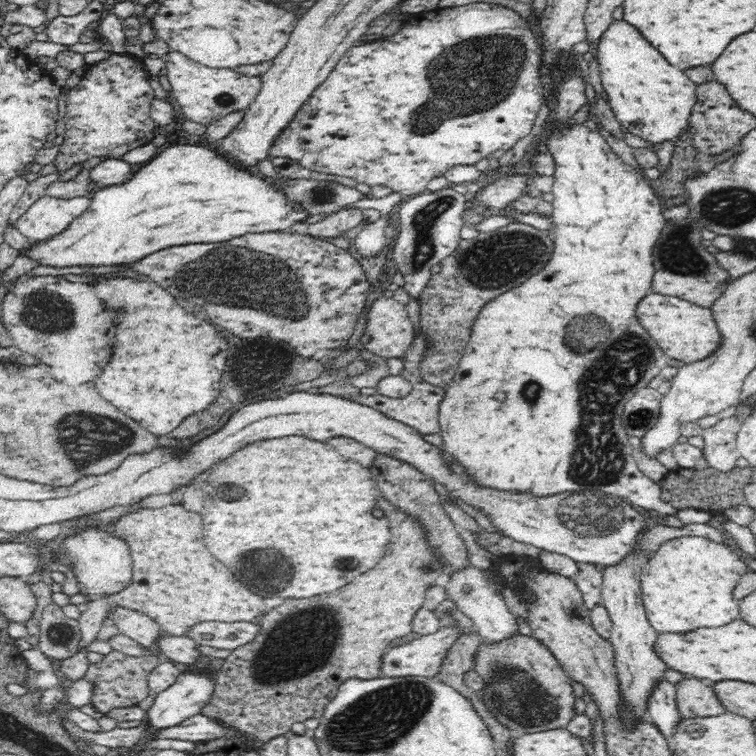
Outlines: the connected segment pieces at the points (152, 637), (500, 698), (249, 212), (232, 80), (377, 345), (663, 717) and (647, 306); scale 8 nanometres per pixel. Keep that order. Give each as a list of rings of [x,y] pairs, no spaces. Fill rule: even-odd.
[[[116,607],[111,615],[118,632],[140,643],[148,650],[162,636],[160,625],[152,618],[124,607]]]
[[[518,633],[507,641],[490,643],[488,645],[484,645],[482,643],[482,645],[479,646],[479,651],[477,652],[477,656],[475,658],[475,672],[477,672],[487,684],[487,686],[480,692],[482,701],[486,702],[486,706],[490,708],[491,712],[494,712],[494,716],[496,716],[499,722],[502,722],[502,724],[504,724],[506,728],[510,728],[510,730],[516,730],[516,732],[520,732],[520,736],[525,734],[534,734],[537,732],[551,731],[554,729],[566,729],[567,724],[577,715],[574,709],[575,696],[571,690],[570,676],[565,672],[562,666],[560,666],[560,663],[558,663],[556,657],[552,655],[550,650],[548,650],[546,646],[540,643],[540,641],[535,639],[533,636],[528,637]]]
[[[175,144],[154,157],[133,177],[120,186],[106,187],[91,194],[90,208],[73,220],[62,234],[44,242],[32,244],[25,254],[42,265],[51,267],[98,267],[130,264],[158,252],[162,248],[185,244],[214,244],[248,233],[276,232],[290,228],[306,219],[306,211],[286,202],[286,195],[270,186],[273,180],[258,178],[248,170],[238,168],[220,153],[204,146]]]
[[[168,52],[164,59],[171,86],[169,94],[176,100],[181,113],[192,122],[206,126],[227,114],[245,111],[260,92],[260,77],[243,76],[229,68],[208,68],[178,52]]]
[[[381,297],[367,312],[360,343],[376,356],[400,359],[410,349],[415,334],[415,325],[405,306],[394,298]]]
[[[662,679],[648,699],[644,721],[650,722],[664,735],[664,738],[670,740],[681,719],[675,686]]]
[[[650,294],[638,304],[636,316],[661,352],[684,365],[707,359],[722,346],[722,336],[711,310],[686,300]]]

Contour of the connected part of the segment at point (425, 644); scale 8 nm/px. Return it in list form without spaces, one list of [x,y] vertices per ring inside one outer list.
[[[444,627],[398,648],[389,648],[383,656],[382,674],[388,677],[435,677],[450,647],[464,633],[463,628]]]

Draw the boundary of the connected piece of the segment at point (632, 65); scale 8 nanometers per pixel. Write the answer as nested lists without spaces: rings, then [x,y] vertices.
[[[624,19],[614,20],[598,41],[601,85],[616,119],[627,132],[649,141],[652,151],[665,141],[674,142],[689,126],[692,107],[697,101],[697,84],[664,60],[658,49]]]

